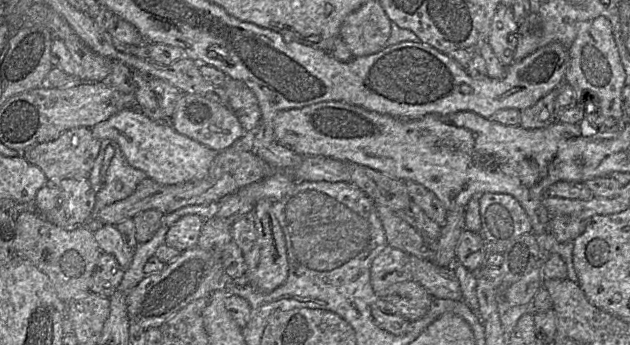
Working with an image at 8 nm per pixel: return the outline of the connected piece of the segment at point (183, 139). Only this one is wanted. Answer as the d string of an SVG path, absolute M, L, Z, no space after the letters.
M136 108L123 109L90 129L97 139L114 141L129 165L162 185L204 178L216 154L208 147L176 132L168 122L155 122Z

